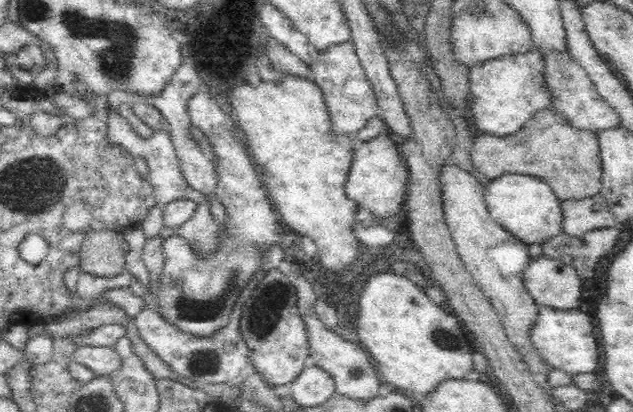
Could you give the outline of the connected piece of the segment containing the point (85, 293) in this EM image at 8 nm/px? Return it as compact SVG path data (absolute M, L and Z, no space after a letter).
M80 270L80 278L76 282L76 300L80 304L84 304L86 300L94 300L96 294L100 294L102 290L128 286L132 282L132 278L134 276L128 270L114 274L114 276L98 276L98 274L88 274L88 272Z

